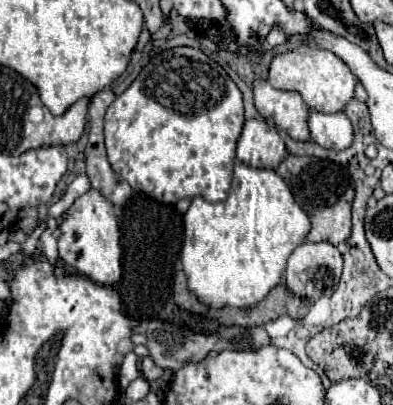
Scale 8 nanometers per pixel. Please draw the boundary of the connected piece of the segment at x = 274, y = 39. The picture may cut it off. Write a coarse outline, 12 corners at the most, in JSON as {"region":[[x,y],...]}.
{"region":[[275,25],[267,35],[271,47],[279,47],[287,41],[285,31]]}

